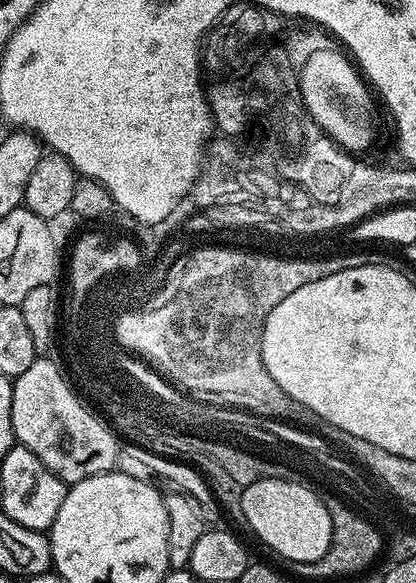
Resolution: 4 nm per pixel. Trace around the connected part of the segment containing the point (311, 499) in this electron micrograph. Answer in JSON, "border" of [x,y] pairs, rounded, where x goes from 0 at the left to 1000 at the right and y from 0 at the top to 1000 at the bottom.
{"border":[[[637,818],[587,835],[579,847],[579,892],[613,911],[632,933],[644,933],[671,954],[702,961],[709,971],[750,967],[788,952],[796,940],[796,878],[748,837],[716,822],[685,825]]]}

